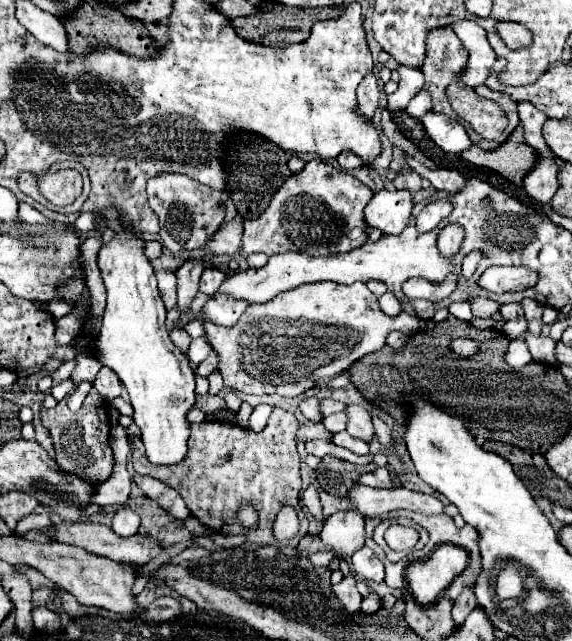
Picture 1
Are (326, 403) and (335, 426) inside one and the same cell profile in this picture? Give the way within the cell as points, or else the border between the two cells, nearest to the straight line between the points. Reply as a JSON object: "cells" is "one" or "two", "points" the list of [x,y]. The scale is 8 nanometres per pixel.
{"cells":"two","points":[[322,420],[325,419],[327,416],[330,416],[331,414],[336,414],[346,409]]}

